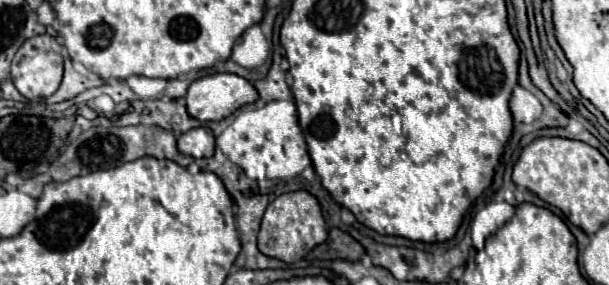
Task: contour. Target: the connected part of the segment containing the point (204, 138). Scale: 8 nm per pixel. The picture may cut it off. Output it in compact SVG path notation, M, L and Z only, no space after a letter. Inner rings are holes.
M191 128L189 132L183 132L179 136L177 148L185 156L211 158L215 150L215 136L209 128Z

